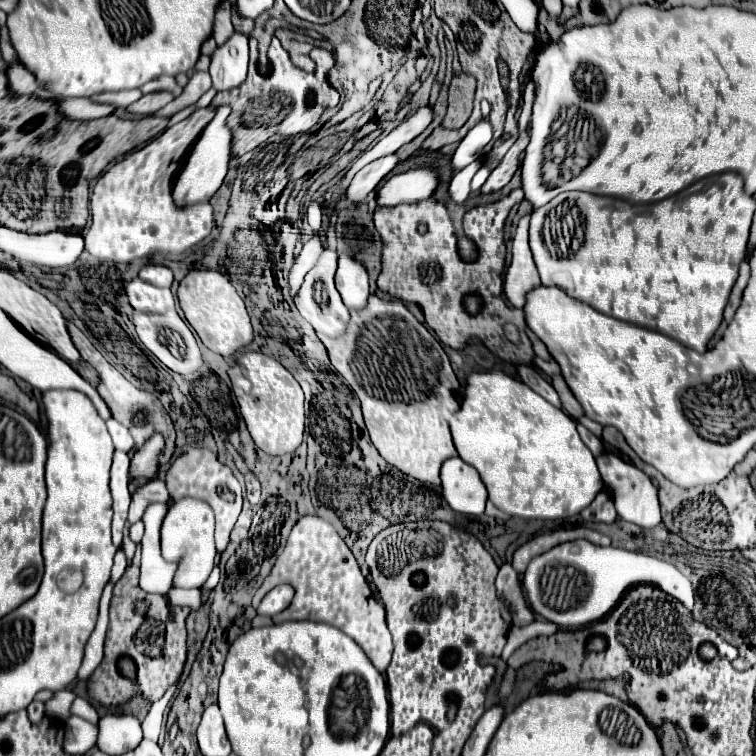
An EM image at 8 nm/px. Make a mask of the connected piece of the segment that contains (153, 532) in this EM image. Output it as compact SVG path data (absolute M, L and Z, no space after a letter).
M156 504L154 514L144 514L146 532L142 538L140 586L146 592L166 596L174 588L174 564L166 562L160 552L160 528L168 512L168 504Z

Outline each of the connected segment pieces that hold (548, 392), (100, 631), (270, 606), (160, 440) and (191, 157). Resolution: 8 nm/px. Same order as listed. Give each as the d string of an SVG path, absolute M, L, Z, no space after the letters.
M520 364L520 366L516 366L516 372L518 372L520 380L522 380L528 388L532 388L536 394L540 394L542 398L546 398L546 400L548 400L550 404L554 404L556 408L560 406L558 392L552 388L550 382L546 382L546 380L538 374L538 370L536 370L534 366L524 366L524 364Z
M108 582L108 586L104 588L102 600L100 600L100 614L98 614L98 622L94 632L90 634L86 648L84 648L84 658L78 670L78 680L86 680L88 674L92 674L96 670L96 666L102 662L104 656L104 636L106 636L106 628L108 628L108 604L112 598L112 584Z
M288 584L276 586L274 590L270 590L262 598L262 602L258 606L258 614L262 614L262 616L274 616L274 614L282 612L292 602L292 596L294 596L292 586L288 586Z
M154 434L144 442L142 448L136 450L132 464L130 464L130 478L132 480L156 480L160 468L160 454L164 450L164 436Z
M220 106L216 110L214 120L204 128L198 142L192 146L192 150L186 158L186 164L180 170L180 174L176 178L176 184L174 184L174 190L172 190L172 196L174 196L176 204L186 206L186 204L208 202L216 194L216 190L220 188L220 184L226 176L226 170L228 170L228 160L230 160L230 138L232 136L230 136L230 130L226 128L228 114L230 114L230 108Z

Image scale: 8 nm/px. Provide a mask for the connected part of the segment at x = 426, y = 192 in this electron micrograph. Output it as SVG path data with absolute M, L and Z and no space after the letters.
M414 168L404 174L392 176L378 190L378 206L392 206L402 202L420 202L430 198L438 186L436 172L432 168Z

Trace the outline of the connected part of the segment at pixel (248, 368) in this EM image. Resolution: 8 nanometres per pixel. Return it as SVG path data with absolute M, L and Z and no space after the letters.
M244 352L238 356L236 364L230 366L228 376L232 380L232 390L240 406L240 414L252 434L252 440L260 450L270 456L292 454L304 436L304 394L294 376L276 364L272 356L258 352Z

